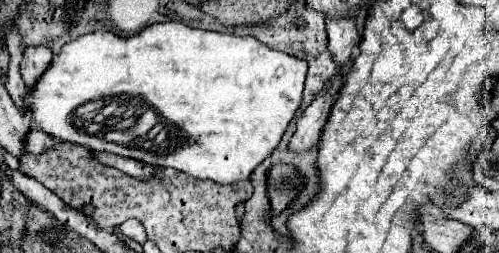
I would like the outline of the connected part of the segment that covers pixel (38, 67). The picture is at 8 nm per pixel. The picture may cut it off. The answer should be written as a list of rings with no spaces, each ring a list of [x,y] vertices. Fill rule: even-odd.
[[[44,47],[24,49],[24,59],[20,63],[20,71],[22,71],[22,79],[28,89],[34,89],[36,81],[42,77],[44,69],[48,69],[50,63],[52,63],[50,49],[44,49]]]

